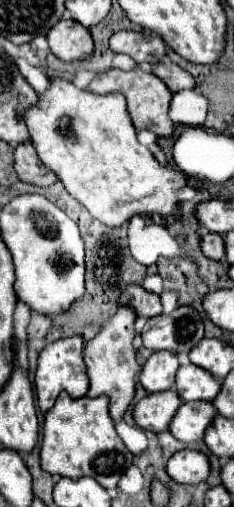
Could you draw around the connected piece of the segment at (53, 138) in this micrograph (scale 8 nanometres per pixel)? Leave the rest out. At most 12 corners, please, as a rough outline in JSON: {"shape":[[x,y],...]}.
{"shape":[[52,80],[24,114],[40,160],[110,228],[180,218],[180,170],[122,94]]}

